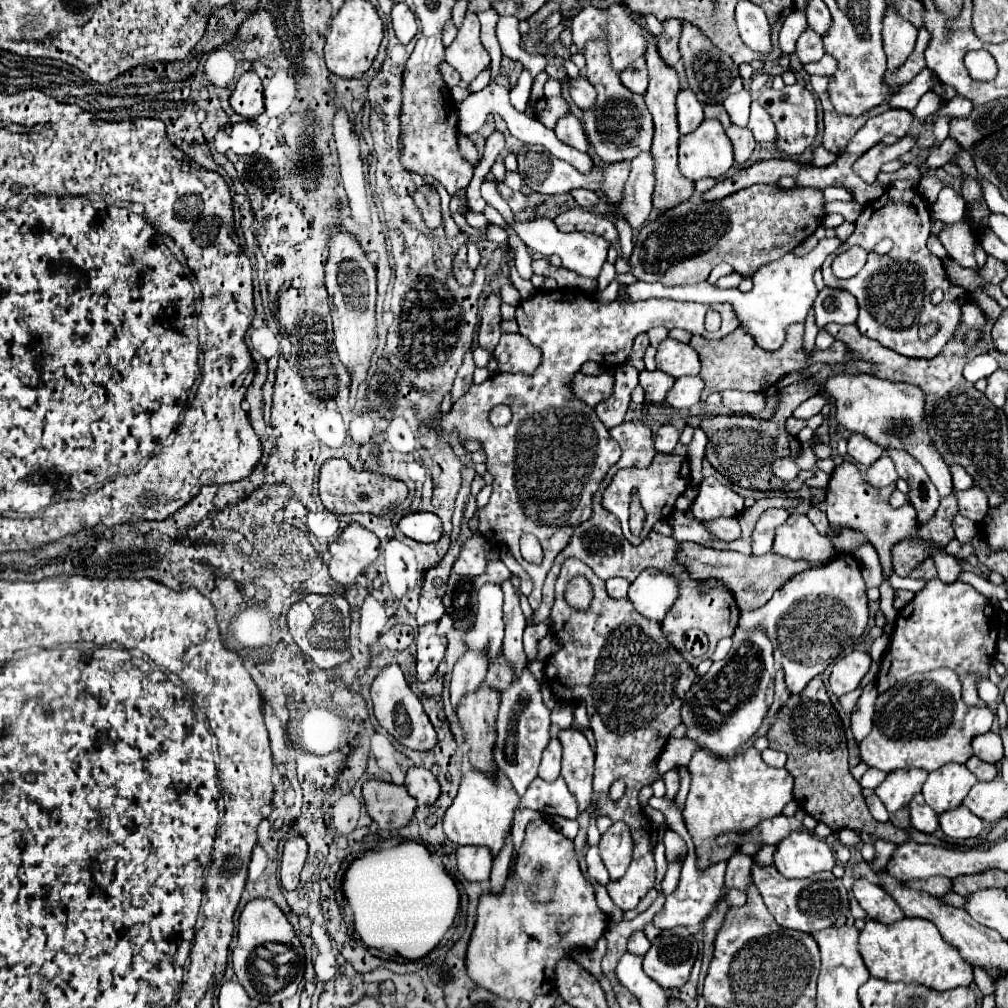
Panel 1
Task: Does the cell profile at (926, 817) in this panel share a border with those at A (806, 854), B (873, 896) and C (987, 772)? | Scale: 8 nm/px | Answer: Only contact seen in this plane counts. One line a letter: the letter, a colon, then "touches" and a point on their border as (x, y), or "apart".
A: apart
B: apart
C: apart

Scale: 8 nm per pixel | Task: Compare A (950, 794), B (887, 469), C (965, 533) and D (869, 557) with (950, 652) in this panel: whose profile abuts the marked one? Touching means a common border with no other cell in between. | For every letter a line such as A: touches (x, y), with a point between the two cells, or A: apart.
A: apart
B: apart
C: apart
D: apart

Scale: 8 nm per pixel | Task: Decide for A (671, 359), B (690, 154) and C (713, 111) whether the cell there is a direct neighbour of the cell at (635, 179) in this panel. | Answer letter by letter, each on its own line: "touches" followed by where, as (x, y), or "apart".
A: apart
B: apart
C: apart

